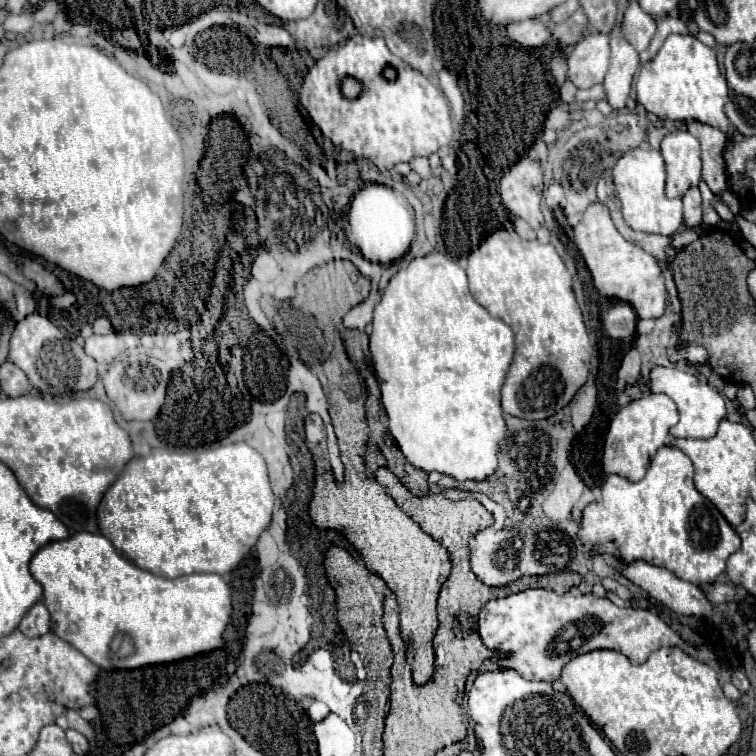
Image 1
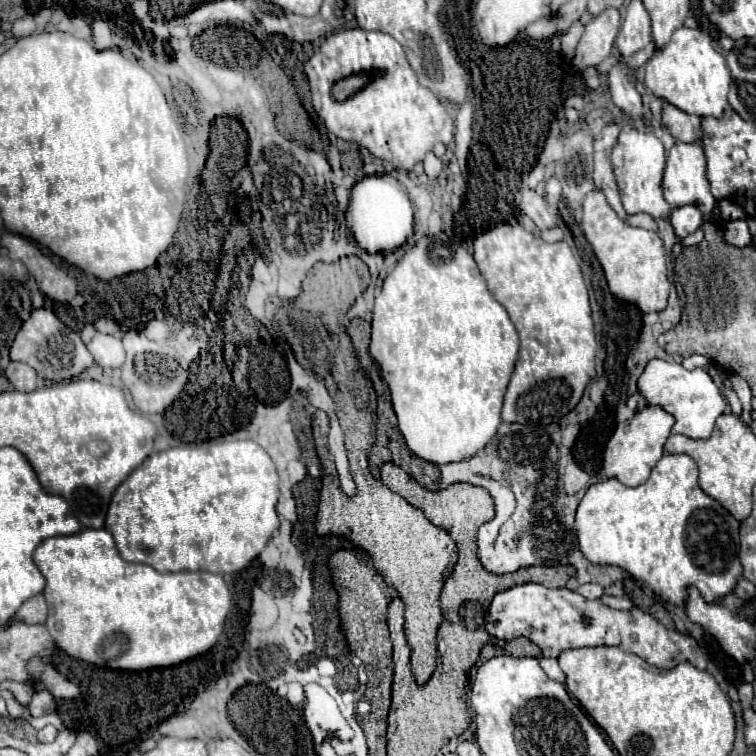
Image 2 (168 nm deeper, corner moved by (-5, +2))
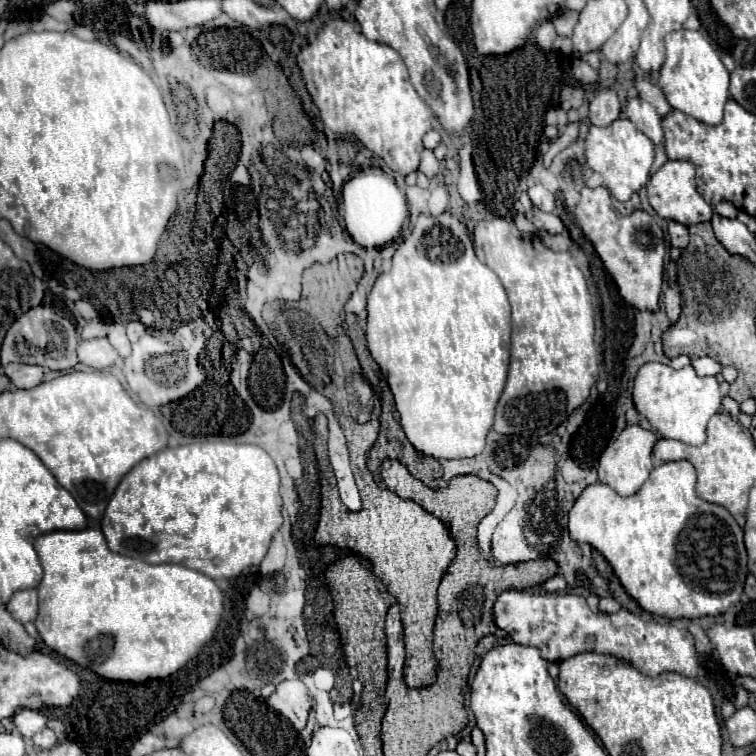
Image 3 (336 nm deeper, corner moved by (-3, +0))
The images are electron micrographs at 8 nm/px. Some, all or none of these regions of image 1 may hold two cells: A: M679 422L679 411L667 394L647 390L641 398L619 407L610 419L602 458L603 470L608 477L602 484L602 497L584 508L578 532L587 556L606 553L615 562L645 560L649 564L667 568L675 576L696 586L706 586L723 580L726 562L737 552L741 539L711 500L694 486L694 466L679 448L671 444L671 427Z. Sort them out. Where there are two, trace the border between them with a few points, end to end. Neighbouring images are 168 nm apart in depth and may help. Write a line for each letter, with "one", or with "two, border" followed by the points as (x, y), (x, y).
A: two, border (670, 444), (661, 445), (657, 449), (644, 475), (637, 481), (618, 473), (608, 475)

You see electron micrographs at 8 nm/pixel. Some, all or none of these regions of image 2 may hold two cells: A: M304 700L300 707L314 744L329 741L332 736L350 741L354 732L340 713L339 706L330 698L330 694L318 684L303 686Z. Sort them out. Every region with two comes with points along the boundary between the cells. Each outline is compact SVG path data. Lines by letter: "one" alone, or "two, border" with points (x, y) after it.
A: one

